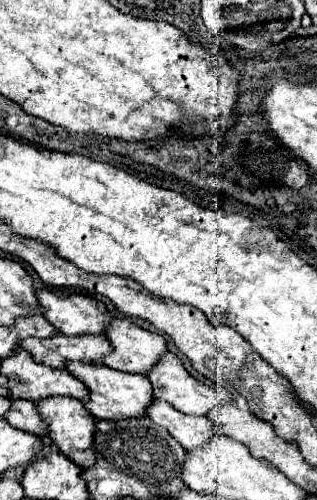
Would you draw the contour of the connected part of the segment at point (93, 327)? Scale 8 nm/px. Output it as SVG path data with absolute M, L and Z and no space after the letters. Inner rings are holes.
M41 289L37 291L37 301L43 309L43 317L63 335L103 335L107 323L111 321L105 305L89 295L63 293L61 289Z

